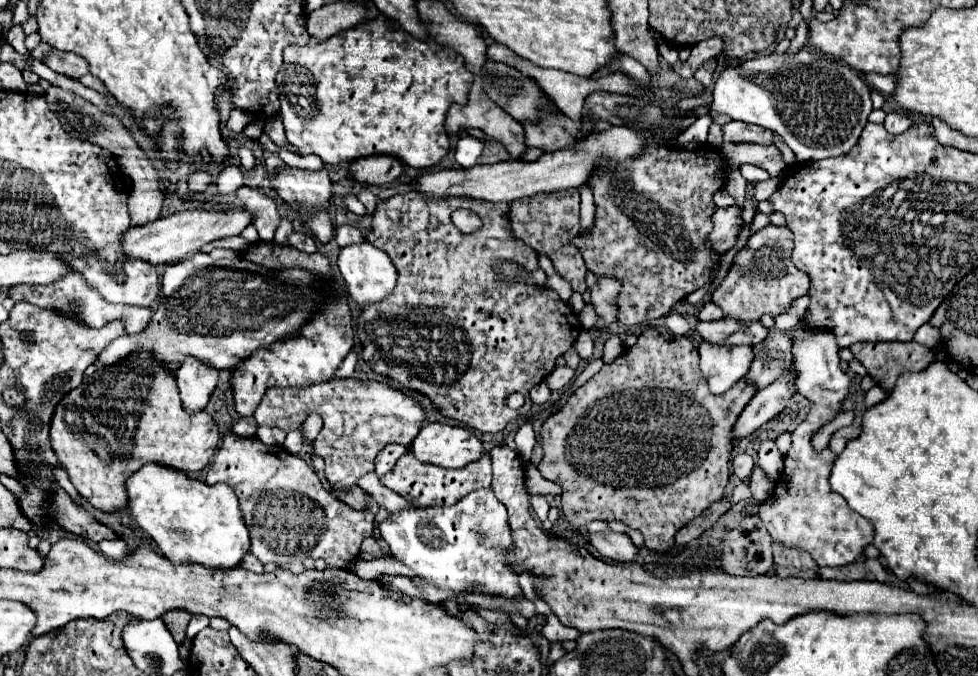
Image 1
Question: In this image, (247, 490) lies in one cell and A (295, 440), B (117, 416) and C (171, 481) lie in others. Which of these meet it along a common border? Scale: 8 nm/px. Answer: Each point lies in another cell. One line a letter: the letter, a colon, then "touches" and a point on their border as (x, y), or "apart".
A: touches (289, 451)
B: touches (216, 450)
C: touches (238, 505)

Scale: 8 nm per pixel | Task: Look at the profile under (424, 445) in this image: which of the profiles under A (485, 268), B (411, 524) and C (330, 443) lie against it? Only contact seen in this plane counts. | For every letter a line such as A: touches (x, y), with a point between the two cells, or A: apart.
A: touches (465, 427)
B: apart
C: touches (415, 436)

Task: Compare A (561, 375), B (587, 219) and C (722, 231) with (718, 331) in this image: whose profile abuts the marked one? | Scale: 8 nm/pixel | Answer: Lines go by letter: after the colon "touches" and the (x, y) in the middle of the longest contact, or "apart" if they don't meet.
A: apart
B: apart
C: apart

